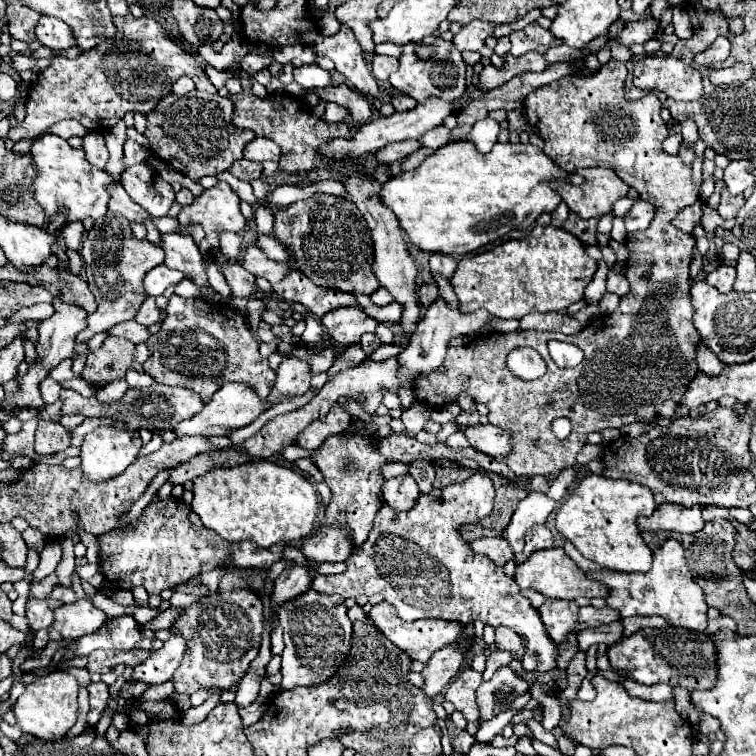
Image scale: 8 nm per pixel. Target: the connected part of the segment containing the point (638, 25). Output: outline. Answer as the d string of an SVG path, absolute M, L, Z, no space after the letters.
M649 16L649 18L643 18L643 20L635 20L635 22L629 22L625 24L625 28L621 30L621 34L617 36L625 46L631 46L631 44L643 44L647 40L653 38L653 34L659 30L659 20Z

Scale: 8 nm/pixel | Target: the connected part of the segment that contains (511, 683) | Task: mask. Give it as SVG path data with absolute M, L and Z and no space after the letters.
M499 668L489 682L483 682L477 690L477 704L481 710L481 718L489 720L499 712L507 710L511 700L523 692L527 692L529 684L509 668Z

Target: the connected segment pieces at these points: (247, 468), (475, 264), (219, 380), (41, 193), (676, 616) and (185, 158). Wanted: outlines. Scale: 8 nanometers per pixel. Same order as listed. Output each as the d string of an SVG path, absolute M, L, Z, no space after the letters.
M251 460L233 468L213 468L203 476L193 480L193 502L191 510L201 518L205 528L215 530L227 542L251 540L263 548L277 542L293 542L307 538L315 528L315 518L319 510L317 492L313 484L299 472L273 464L269 460Z
M535 226L523 240L509 240L505 244L495 246L489 252L461 258L457 264L457 270L451 278L451 284L455 288L455 294L459 300L459 310L463 314L485 308L491 316L519 320L529 312L565 310L573 302L579 302L583 298L585 286L591 282L595 272L597 272L597 262L587 256L585 246L573 234L569 234L561 228L555 228L555 226Z
M173 294L167 306L167 318L159 332L147 340L151 352L143 364L145 372L159 384L183 386L197 392L203 402L209 402L215 390L225 382L247 384L259 398L265 398L275 384L275 370L269 368L267 358L259 354L259 344L249 332L245 318L227 304L203 300L203 298L181 298Z
M43 134L39 138L33 140L33 148L31 148L31 154L33 154L33 160L39 168L39 176L35 178L35 198L37 202L41 204L41 208L45 210L45 216L47 218L53 218L55 214L59 212L65 212L65 218L67 218L67 224L69 222L75 222L75 220L85 220L85 218L101 218L105 216L107 212L107 186L111 186L111 182L119 182L121 180L115 180L111 174L107 174L105 170L93 166L87 158L85 158L85 152L83 148L75 150L67 144L67 140L63 140L61 136L55 136L55 134Z
M667 540L657 552L653 552L653 568L645 574L625 574L625 572L589 572L589 578L599 580L611 592L607 596L607 606L621 612L621 618L627 616L661 616L673 626L683 626L689 630L707 628L707 610L705 594L693 580L685 558L683 546L677 540Z
M193 90L193 92L185 94L185 96L169 94L169 96L165 96L165 98L159 100L159 104L155 106L155 110L151 110L151 114L147 114L145 136L149 140L149 150L161 162L165 162L169 168L185 174L193 182L199 182L207 174L221 174L221 172L229 170L229 166L235 160L243 158L245 144L249 144L255 138L255 132L251 132L251 130L239 130L231 122L233 108L235 108L233 102L227 96L221 96L221 94L209 94L209 92L201 92L201 90Z

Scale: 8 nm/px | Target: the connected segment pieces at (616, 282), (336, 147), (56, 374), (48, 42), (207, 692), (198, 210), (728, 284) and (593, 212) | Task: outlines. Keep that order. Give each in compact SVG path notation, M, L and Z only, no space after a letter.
M609 270L607 272L607 290L613 292L613 294L627 294L629 292L629 282L627 278L621 274L621 272L615 272L615 270Z
M427 98L425 104L417 104L413 110L409 112L395 112L393 116L389 118L381 118L381 120L371 120L367 124L363 124L359 130L357 130L357 136L351 138L351 140L343 140L343 138L337 138L337 140L331 140L329 144L323 144L321 146L321 154L325 154L329 160L335 158L337 162L343 160L343 158L359 158L367 152L373 152L373 150L379 150L391 142L397 142L397 140L407 140L407 138L421 138L425 132L437 128L443 124L443 120L451 114L459 114L465 106L461 104L461 98L457 98L455 102L443 102L441 98Z
M67 358L67 360L63 360L57 368L53 368L51 370L51 374L49 374L53 380L69 380L69 378L73 378L73 372L71 372L71 358Z
M41 16L35 32L37 32L37 40L47 48L67 50L75 46L75 36L71 34L71 28L59 18Z
M211 686L211 688L203 688L203 690L199 690L199 692L195 692L195 694L191 696L191 704L193 704L193 706L203 704L211 694L219 694L219 690L221 690L221 688L215 688L215 686Z
M219 182L217 186L209 188L209 190L203 190L201 196L195 198L195 202L191 206L183 206L177 220L179 220L179 228L177 232L179 234L189 234L189 226L197 224L205 230L205 238L197 244L199 246L199 252L203 254L205 260L215 260L215 256L219 254L219 234L225 230L225 232L241 232L245 228L245 218L243 214L239 212L239 204L241 200L237 198L237 194L231 190L231 186L227 182Z
M719 266L717 270L707 274L707 284L715 286L719 292L731 292L733 280L735 280L735 268L733 266Z
M587 168L579 172L585 178L583 186L571 186L567 180L557 180L553 184L555 192L563 198L563 202L571 208L571 212L575 212L579 218L601 218L605 214L609 214L613 210L613 204L627 196L629 186L609 168Z

